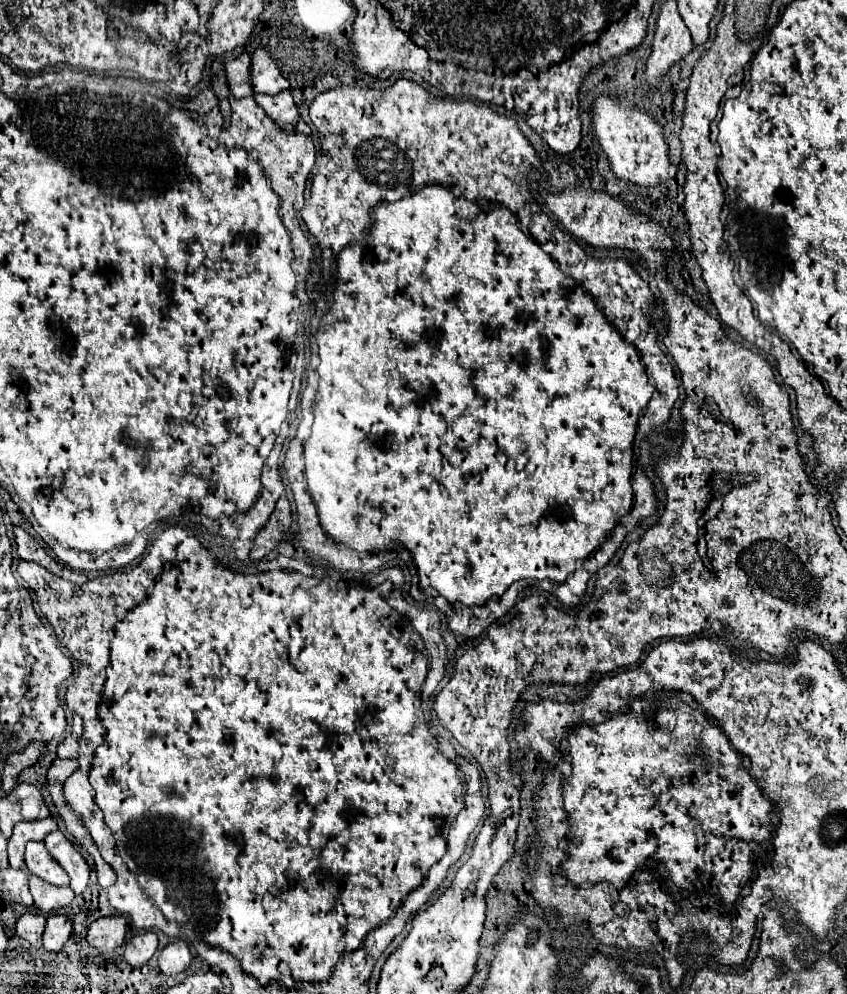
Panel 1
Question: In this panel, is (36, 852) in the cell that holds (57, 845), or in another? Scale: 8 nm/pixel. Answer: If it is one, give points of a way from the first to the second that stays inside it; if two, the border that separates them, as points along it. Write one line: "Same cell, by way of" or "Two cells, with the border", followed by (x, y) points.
Two cells, with the border (43, 841), (48, 853), (68, 874), (70, 878), (69, 886)

